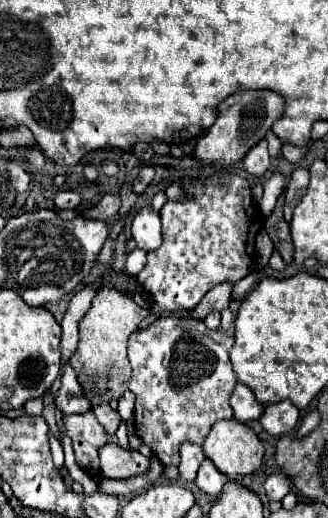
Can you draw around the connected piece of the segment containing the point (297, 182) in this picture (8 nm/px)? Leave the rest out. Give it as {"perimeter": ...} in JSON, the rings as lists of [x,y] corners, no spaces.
{"perimeter":[[[295,168],[289,182],[287,182],[287,188],[285,188],[285,206],[283,206],[283,214],[285,214],[285,220],[291,222],[291,216],[293,216],[293,208],[299,204],[299,200],[303,198],[305,190],[307,190],[307,184],[309,184],[309,172],[305,168]]]}

